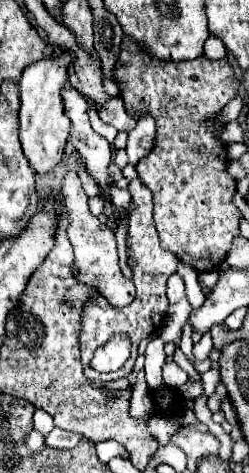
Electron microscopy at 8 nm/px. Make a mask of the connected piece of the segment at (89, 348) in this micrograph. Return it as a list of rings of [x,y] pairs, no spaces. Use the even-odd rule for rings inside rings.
[[[140,182],[140,210],[136,206],[136,218],[130,218],[130,242],[132,242],[132,254],[136,258],[136,264],[132,268],[134,276],[132,276],[132,282],[136,286],[136,298],[130,306],[126,308],[114,308],[110,306],[102,296],[94,296],[92,302],[86,304],[84,308],[84,316],[82,316],[82,334],[80,334],[80,352],[82,352],[82,364],[84,364],[84,374],[86,378],[90,380],[100,380],[100,382],[108,382],[108,380],[118,380],[120,376],[126,376],[134,362],[136,362],[136,356],[138,356],[138,340],[146,338],[148,334],[156,332],[162,322],[164,322],[164,316],[166,316],[166,310],[168,310],[168,298],[166,298],[166,282],[168,278],[176,272],[176,264],[178,260],[174,258],[174,254],[170,252],[164,252],[160,248],[160,242],[158,242],[158,232],[154,228],[154,218],[152,218],[152,208],[154,208],[154,202],[152,202],[152,192]],[[120,332],[126,332],[130,336],[130,342],[132,342],[132,356],[126,360],[126,364],[116,370],[116,372],[110,372],[110,374],[98,374],[96,370],[92,370],[90,366],[90,360],[94,356],[94,350],[98,346],[104,346],[112,334],[120,334]]]

